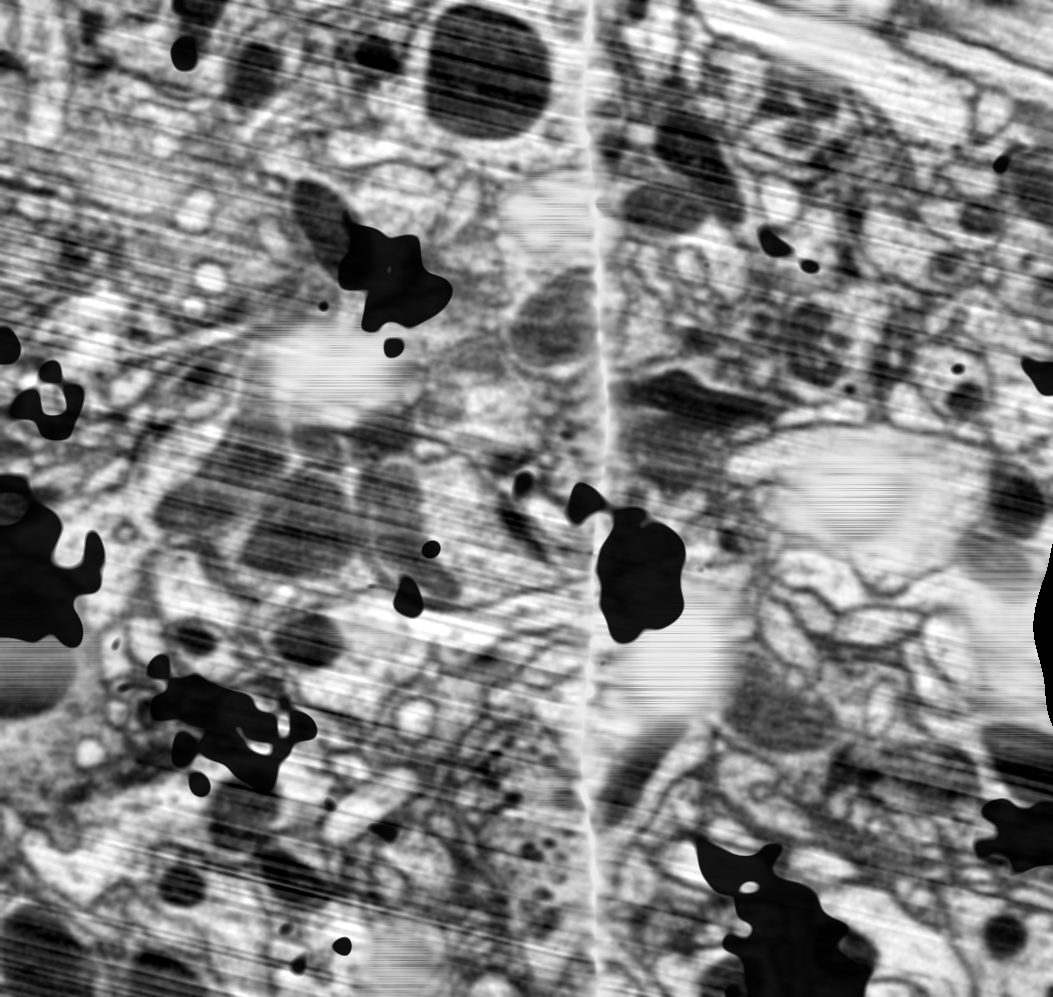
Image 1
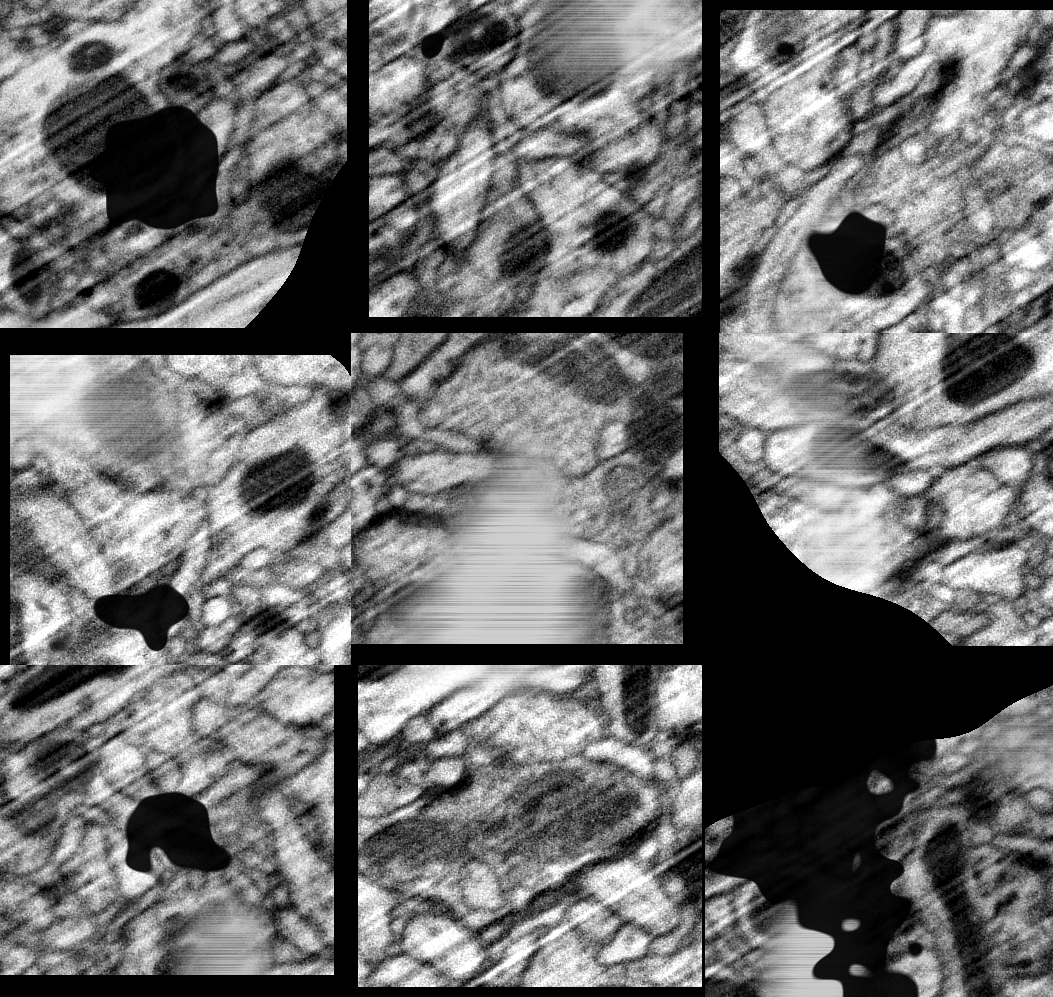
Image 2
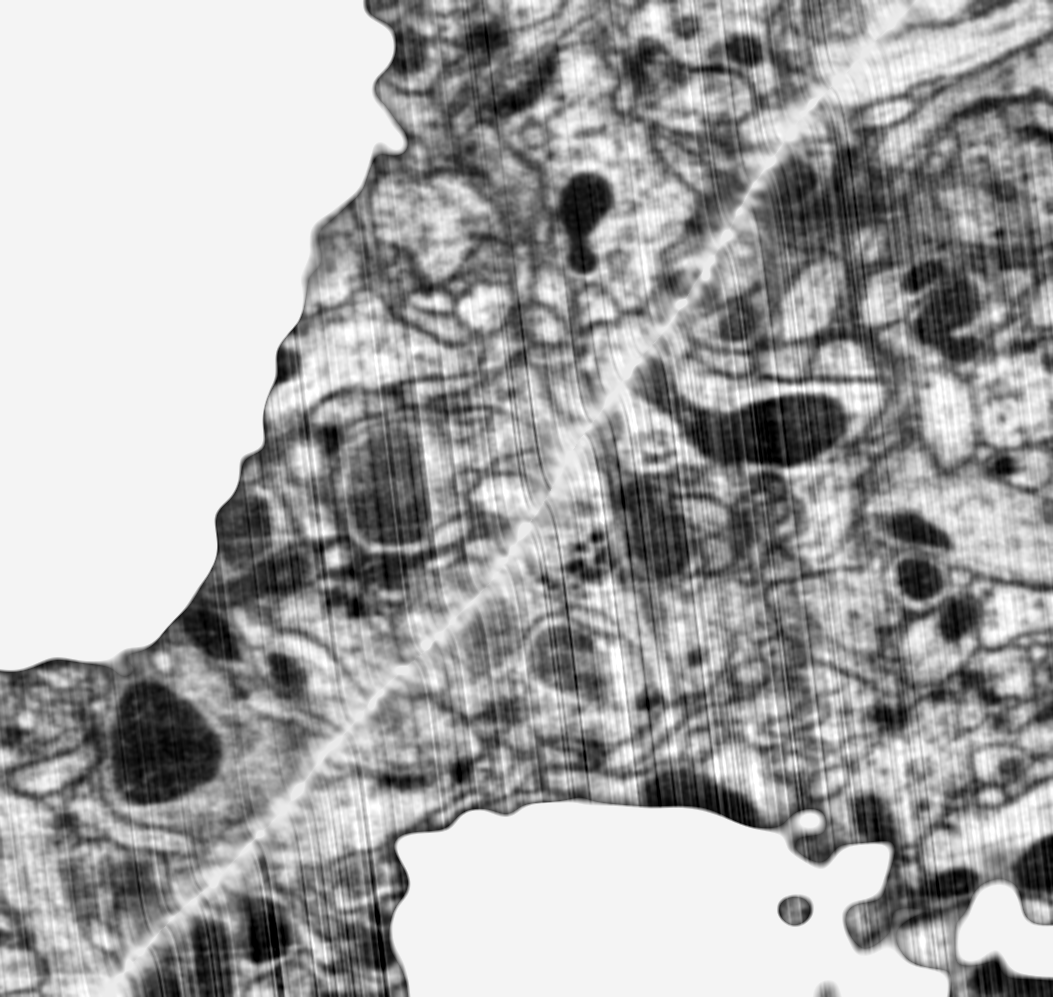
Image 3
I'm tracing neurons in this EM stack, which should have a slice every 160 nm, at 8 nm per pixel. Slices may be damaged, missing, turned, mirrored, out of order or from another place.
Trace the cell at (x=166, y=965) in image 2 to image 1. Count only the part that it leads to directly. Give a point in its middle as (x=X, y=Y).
(x=801, y=117)

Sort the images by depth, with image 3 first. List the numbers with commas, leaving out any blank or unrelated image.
3, 1, 2

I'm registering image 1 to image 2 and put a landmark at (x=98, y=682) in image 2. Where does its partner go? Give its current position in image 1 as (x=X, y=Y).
(x=698, y=380)

